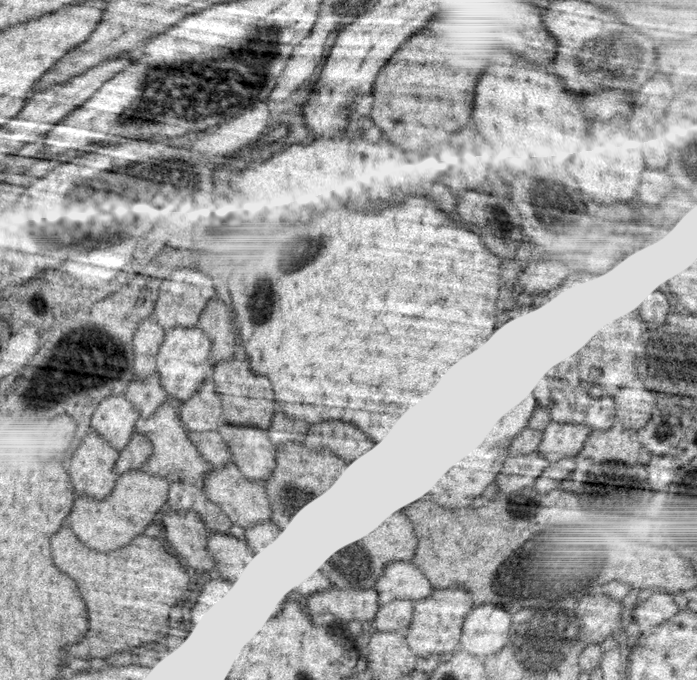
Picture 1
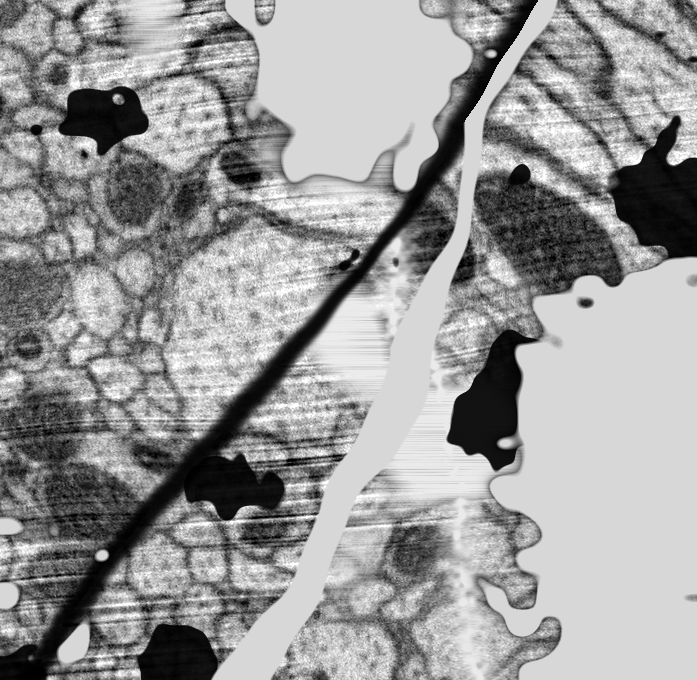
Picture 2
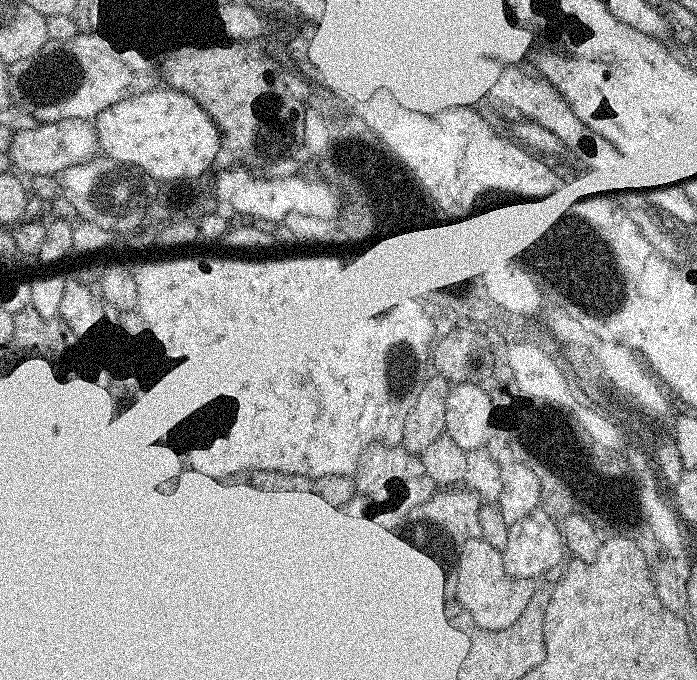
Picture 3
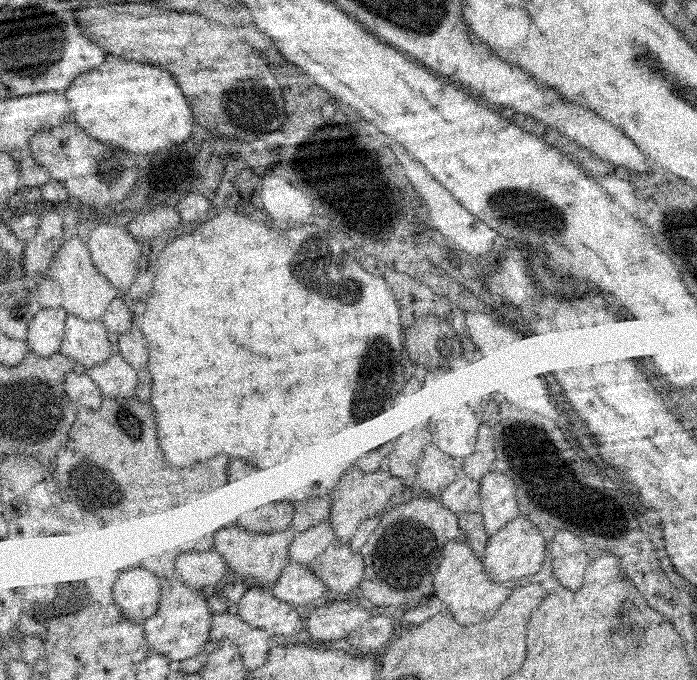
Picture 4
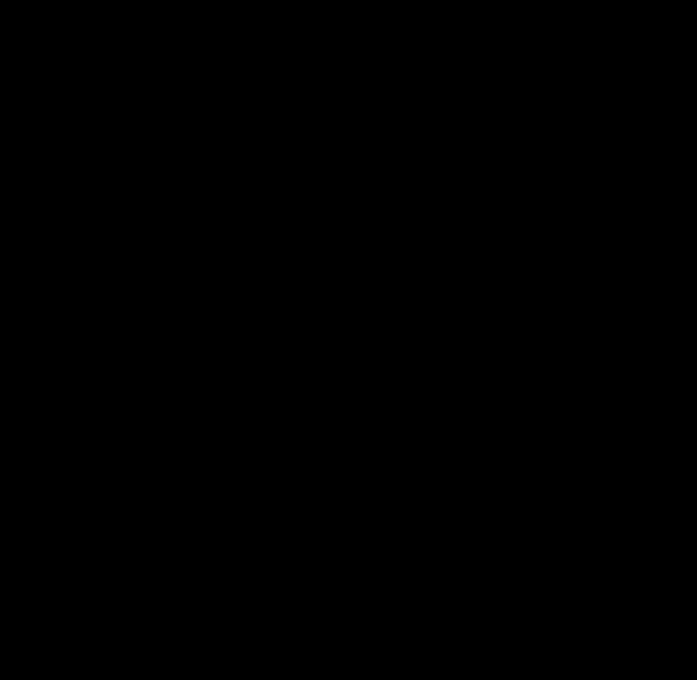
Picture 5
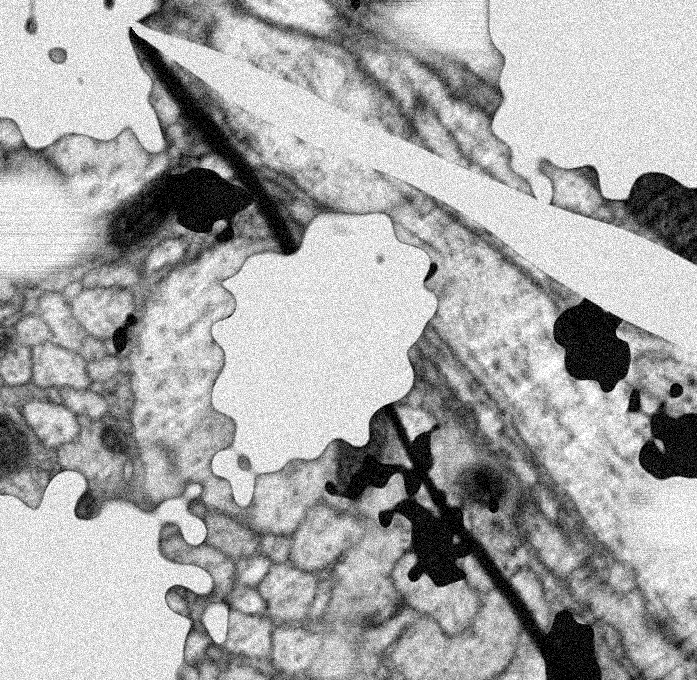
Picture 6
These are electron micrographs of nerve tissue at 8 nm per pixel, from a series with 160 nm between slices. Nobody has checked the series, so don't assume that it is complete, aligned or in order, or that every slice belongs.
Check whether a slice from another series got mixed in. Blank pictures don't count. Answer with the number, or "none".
none

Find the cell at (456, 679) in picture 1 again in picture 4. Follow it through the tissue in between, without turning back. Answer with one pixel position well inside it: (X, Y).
(152, 675)

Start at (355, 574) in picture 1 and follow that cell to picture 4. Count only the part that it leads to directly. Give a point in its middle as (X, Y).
(259, 560)

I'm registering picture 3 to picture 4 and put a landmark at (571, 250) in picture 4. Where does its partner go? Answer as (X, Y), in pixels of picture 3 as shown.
(588, 273)

